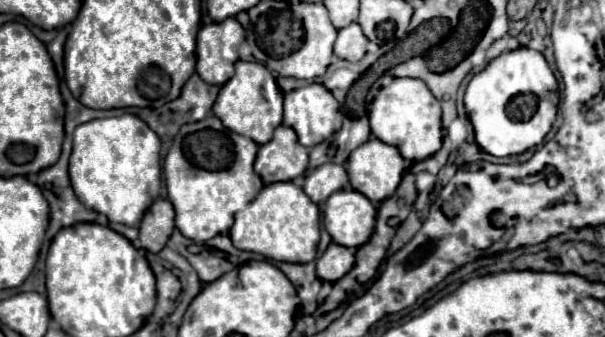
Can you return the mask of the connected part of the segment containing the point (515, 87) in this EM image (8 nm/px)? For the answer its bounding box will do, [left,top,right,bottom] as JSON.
[465,48,557,156]

